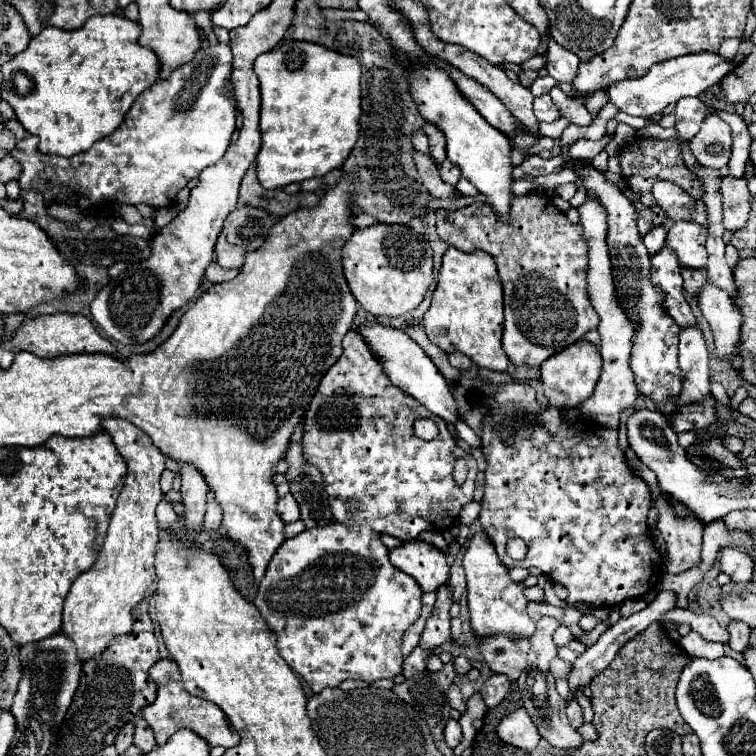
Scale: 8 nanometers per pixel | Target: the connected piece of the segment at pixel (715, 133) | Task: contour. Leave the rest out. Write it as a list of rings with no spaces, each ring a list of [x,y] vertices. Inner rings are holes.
[[[717,115],[705,117],[699,133],[691,139],[691,151],[701,165],[723,169],[731,157],[731,131],[727,123]]]

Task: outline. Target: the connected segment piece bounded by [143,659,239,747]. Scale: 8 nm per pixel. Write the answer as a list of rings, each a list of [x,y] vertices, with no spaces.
[[[161,659],[159,663],[153,665],[153,669],[149,673],[157,685],[157,699],[143,709],[143,719],[153,729],[157,745],[165,745],[167,739],[179,729],[191,729],[193,733],[203,737],[209,743],[209,747],[217,747],[217,745],[235,747],[239,743],[239,733],[235,729],[233,731],[229,729],[225,713],[215,703],[199,699],[199,697],[195,697],[183,689],[181,673],[179,673],[179,667],[175,661]]]

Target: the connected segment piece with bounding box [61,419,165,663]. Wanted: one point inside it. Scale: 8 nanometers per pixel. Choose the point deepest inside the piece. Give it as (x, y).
(97, 610)

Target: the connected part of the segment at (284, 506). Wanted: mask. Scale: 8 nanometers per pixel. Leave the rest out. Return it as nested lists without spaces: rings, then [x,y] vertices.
[[[287,493],[285,497],[279,499],[279,503],[277,503],[277,513],[279,513],[279,517],[283,519],[283,523],[293,523],[293,521],[297,521],[297,519],[301,517],[299,505],[297,505],[297,501],[293,499],[291,493]]]

